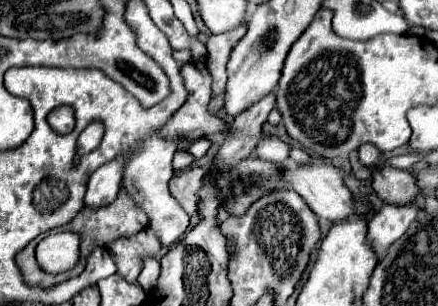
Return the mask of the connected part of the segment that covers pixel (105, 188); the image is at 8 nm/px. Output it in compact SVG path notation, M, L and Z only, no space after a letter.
M115 159L103 167L99 167L89 183L87 183L87 193L85 193L85 207L103 207L111 205L121 189L121 167L125 161Z

